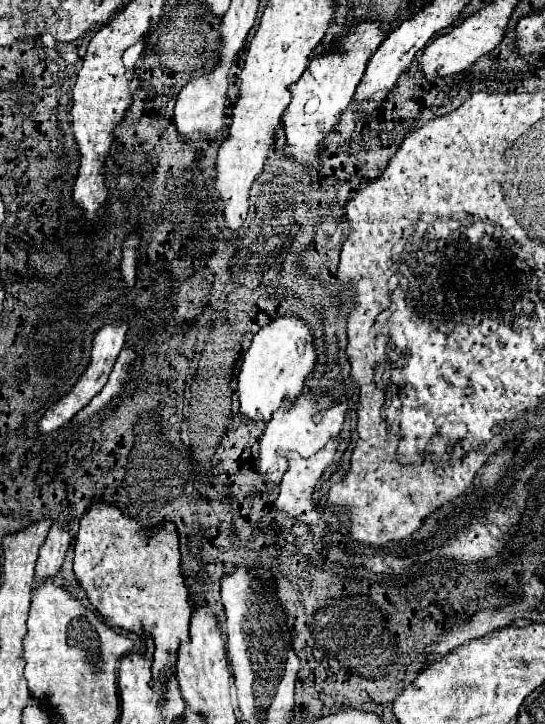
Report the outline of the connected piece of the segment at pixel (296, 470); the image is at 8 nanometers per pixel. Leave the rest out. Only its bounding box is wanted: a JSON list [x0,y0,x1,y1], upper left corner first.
[275,437,339,529]

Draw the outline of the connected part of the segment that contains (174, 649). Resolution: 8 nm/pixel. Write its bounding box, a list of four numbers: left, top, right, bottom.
[73,503,191,683]

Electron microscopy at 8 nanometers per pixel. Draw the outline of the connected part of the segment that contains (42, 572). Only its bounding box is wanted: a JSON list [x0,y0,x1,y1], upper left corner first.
[35,525,71,587]

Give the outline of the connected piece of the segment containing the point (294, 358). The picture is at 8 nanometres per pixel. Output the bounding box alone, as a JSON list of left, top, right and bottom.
[237,317,315,423]

